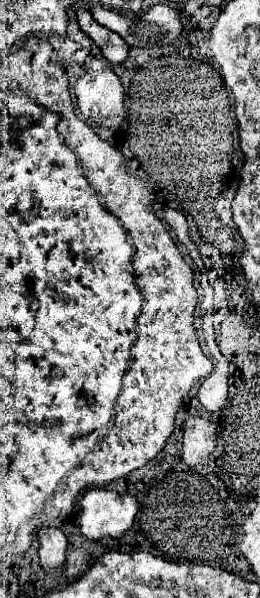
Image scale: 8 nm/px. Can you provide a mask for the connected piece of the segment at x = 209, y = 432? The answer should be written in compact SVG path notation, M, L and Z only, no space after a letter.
M189 417L183 427L181 459L195 467L207 465L207 457L215 449L215 425L203 417Z

